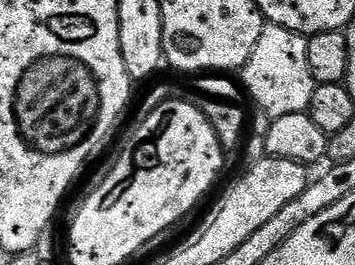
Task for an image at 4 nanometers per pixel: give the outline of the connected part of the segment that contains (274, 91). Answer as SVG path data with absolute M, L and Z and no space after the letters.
M266 23L261 31L259 42L255 42L255 50L251 50L251 58L247 58L239 76L250 98L266 112L266 117L295 114L308 109L315 87L311 62L307 62L308 45L308 39L300 32L292 32L278 24Z

